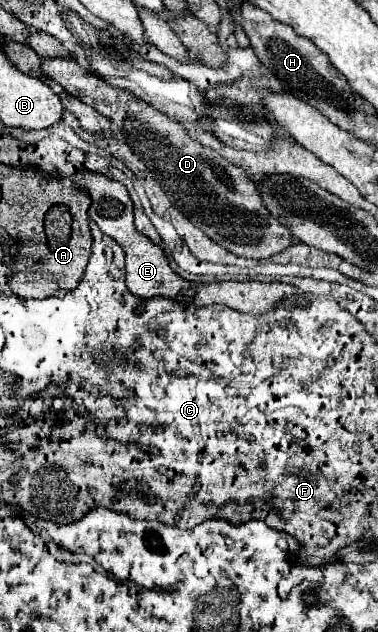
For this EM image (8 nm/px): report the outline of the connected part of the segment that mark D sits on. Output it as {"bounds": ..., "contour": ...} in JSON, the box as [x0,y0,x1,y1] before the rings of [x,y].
{"bounds":[41,57,293,259],"contour":[[[45,57],[41,71],[57,81],[67,93],[109,117],[113,127],[127,135],[127,145],[155,175],[171,203],[223,249],[239,257],[267,259],[293,243],[293,235],[263,207],[253,179],[243,169],[223,159],[217,151],[195,141],[167,115],[139,101],[131,93],[109,85],[99,75],[87,71],[75,57]]]}

